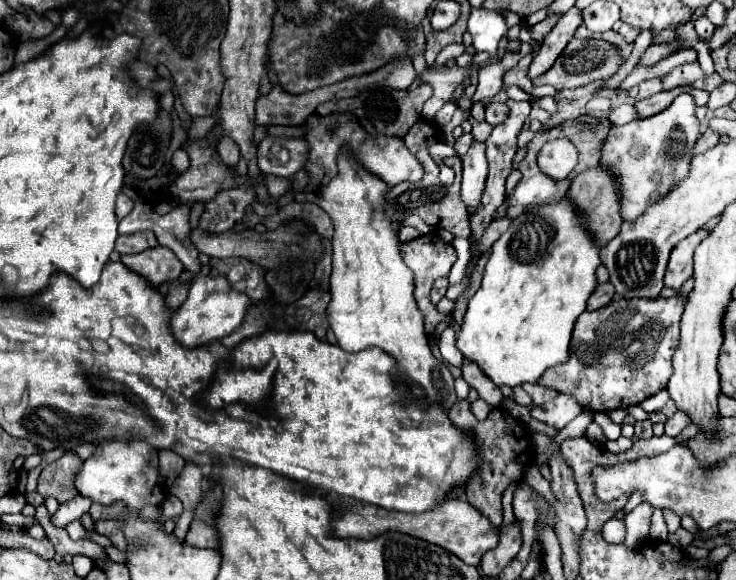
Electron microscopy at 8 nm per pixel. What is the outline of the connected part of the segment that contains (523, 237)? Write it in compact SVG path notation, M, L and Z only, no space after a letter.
M566 197L556 205L544 205L522 213L492 245L482 285L468 301L464 321L456 333L458 351L474 361L498 387L536 383L548 367L560 365L568 359L570 333L578 315L586 311L586 301L598 285L596 269L600 265L600 247L596 247L592 235L582 227L576 207Z

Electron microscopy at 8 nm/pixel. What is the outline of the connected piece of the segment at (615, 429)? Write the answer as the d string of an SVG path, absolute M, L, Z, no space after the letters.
M595 412L594 420L603 429L604 435L608 440L616 440L621 436L621 425L610 420L604 412Z

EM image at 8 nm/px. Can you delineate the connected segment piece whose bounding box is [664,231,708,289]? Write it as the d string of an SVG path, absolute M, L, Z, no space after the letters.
M696 231L672 249L670 263L668 263L668 269L664 275L666 287L680 289L680 285L688 280L688 277L693 276L693 254L706 235L708 235L708 231Z

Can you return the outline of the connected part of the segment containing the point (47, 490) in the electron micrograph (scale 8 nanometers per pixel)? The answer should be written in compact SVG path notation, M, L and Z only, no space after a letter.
M64 453L58 461L46 465L38 477L38 491L44 497L56 497L58 503L74 499L76 487L72 485L72 477L76 469L80 469L82 459L76 453Z

